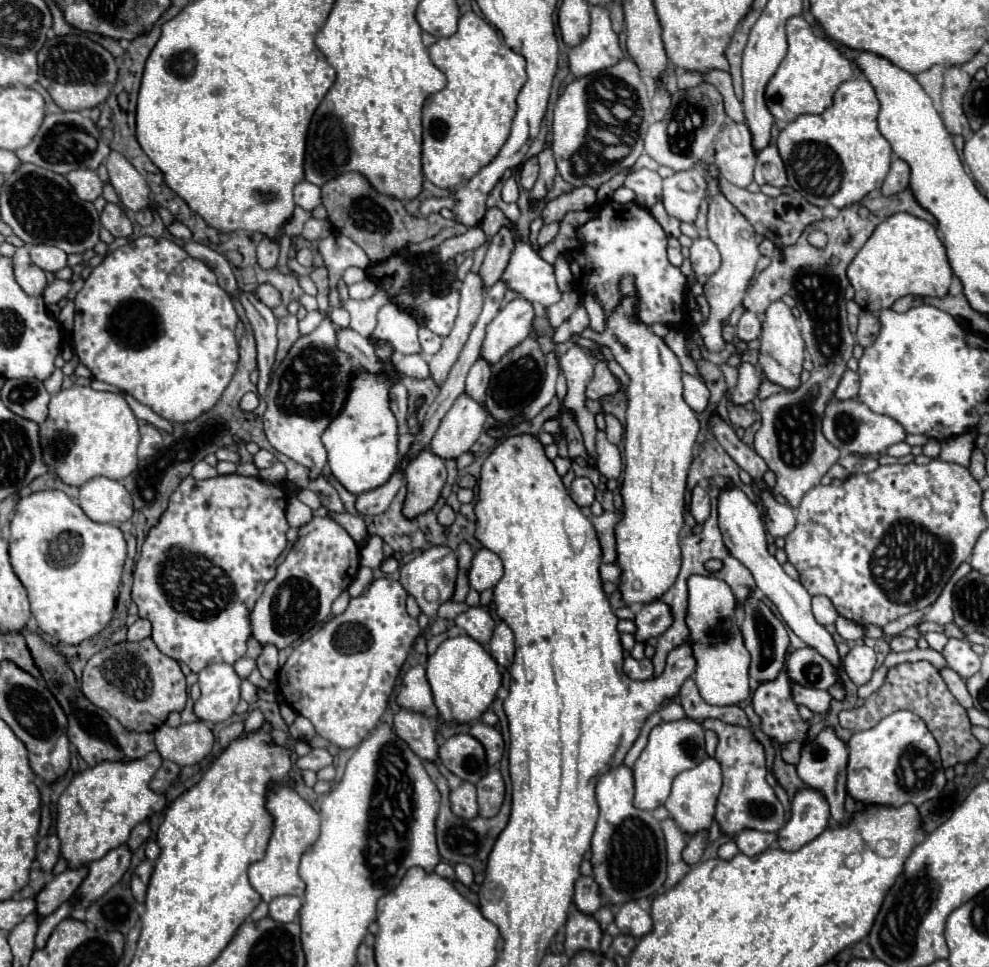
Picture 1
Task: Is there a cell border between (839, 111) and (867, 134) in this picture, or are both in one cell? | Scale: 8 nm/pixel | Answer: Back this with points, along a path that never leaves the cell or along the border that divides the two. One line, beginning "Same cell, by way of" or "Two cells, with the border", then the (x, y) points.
Same cell, by way of (859, 130)

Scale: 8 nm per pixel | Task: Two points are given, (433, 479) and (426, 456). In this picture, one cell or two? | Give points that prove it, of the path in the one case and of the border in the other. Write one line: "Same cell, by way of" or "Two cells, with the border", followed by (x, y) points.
Same cell, by way of (429, 468)

